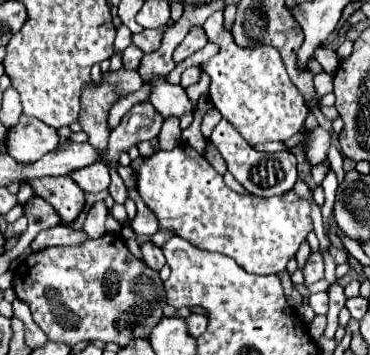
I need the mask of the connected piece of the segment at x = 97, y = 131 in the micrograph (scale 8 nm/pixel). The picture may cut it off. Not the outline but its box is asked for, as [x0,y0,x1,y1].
[79,69,143,153]

